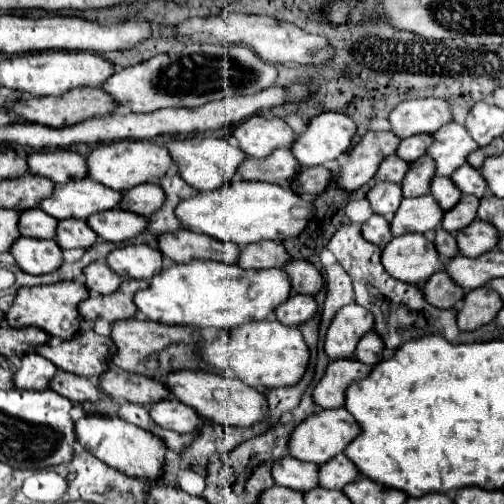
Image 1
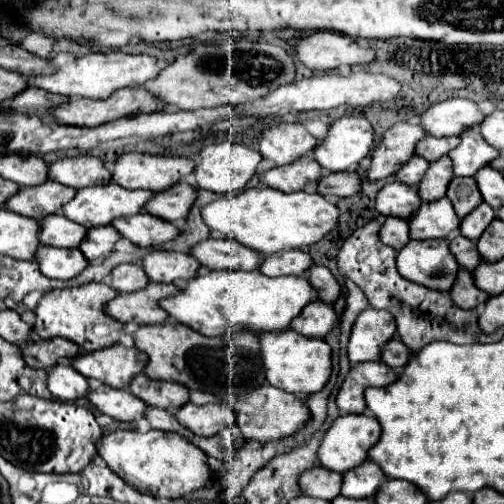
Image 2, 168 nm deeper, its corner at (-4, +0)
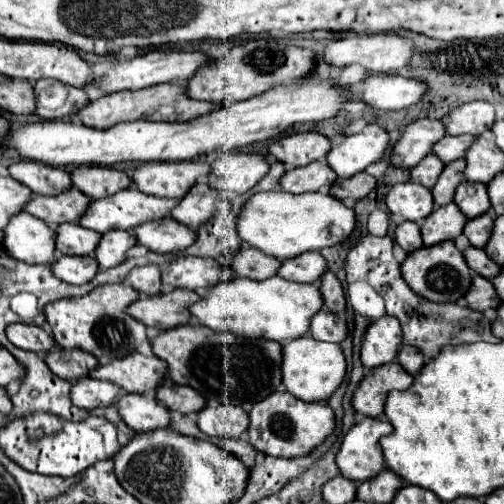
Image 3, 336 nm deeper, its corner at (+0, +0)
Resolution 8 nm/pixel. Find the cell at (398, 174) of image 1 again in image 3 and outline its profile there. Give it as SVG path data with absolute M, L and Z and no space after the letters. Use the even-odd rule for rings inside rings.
M426 155L412 171L410 171L410 175L412 175L412 181L414 183L420 183L420 185L424 185L424 187L434 187L436 185L436 179L440 177L440 171L444 169L444 163L440 161L440 157L438 155Z

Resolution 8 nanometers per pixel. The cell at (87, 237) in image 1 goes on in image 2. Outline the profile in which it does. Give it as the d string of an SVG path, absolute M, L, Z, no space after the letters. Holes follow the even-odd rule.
M92 227L88 235L84 237L84 243L80 243L80 251L88 261L96 261L104 255L108 255L114 247L114 243L120 239L120 233L114 227Z

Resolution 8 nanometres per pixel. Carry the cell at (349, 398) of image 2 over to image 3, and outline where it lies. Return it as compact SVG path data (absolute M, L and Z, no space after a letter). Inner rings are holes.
M388 363L382 367L376 367L372 373L368 373L360 387L356 389L352 397L352 405L358 413L366 417L380 417L384 411L386 397L392 389L404 391L414 383L414 377L400 367L400 363Z

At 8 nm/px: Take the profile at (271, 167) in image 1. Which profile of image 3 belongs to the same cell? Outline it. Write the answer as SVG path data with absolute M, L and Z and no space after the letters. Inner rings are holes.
M314 161L310 165L298 167L288 171L282 177L280 187L288 193L306 193L306 191L322 191L324 187L330 189L332 183L336 181L336 173L332 171L332 167L328 167L326 163Z

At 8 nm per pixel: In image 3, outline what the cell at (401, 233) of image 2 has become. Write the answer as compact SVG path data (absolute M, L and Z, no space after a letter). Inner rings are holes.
M406 221L406 223L398 225L396 227L396 243L408 253L424 247L424 243L420 239L420 227L416 223L412 223L412 221Z

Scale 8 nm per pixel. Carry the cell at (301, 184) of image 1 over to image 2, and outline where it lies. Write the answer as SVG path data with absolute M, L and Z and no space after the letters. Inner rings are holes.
M340 171L340 173L328 173L318 181L316 191L324 197L336 195L336 197L350 197L360 189L360 177L356 171Z

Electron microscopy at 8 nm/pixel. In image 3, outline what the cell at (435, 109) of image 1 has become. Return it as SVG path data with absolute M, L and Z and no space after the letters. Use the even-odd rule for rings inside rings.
M472 101L464 103L450 111L450 117L446 121L446 131L450 135L482 135L490 131L492 123L496 121L496 109L492 103L484 101Z

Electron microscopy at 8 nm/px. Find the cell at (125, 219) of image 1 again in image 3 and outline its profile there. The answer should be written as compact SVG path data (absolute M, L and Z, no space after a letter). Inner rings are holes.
M172 217L138 225L136 229L132 229L132 233L136 235L140 245L156 253L184 251L196 241L196 231L184 227L184 223L176 223Z

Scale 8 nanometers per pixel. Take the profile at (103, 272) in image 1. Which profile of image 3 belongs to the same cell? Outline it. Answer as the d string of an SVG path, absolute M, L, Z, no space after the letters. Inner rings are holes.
M158 265L136 267L128 275L128 283L144 295L158 295L162 293L162 267Z

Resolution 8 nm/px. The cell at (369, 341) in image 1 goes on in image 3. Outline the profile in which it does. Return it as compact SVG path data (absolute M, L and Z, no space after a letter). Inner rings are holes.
M404 345L398 353L398 361L400 365L410 373L410 375L418 375L420 369L424 367L424 355L418 347L410 347L410 345Z

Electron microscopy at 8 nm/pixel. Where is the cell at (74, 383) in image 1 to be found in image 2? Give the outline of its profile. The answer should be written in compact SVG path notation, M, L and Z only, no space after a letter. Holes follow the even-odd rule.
M94 381L94 387L88 389L86 399L104 415L120 421L134 421L136 417L142 417L146 409L146 403L136 399L128 389L114 389L98 381Z

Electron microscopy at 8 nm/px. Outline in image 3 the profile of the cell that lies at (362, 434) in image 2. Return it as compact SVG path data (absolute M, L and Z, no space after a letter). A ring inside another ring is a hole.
M362 417L344 437L336 463L342 477L356 483L376 477L386 465L380 447L380 437L390 435L392 425L382 417Z

